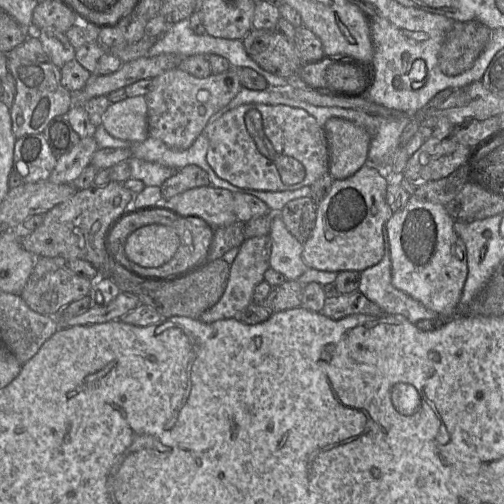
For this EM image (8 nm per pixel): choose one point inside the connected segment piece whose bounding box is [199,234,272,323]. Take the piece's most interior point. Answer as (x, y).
(247, 270)

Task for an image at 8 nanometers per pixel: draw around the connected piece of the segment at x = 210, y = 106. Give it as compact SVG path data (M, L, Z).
M178 68L165 71L152 79L152 87L144 96L147 104L148 136L162 141L168 147L176 150L189 148L196 138L203 133L212 115L226 106L242 89L236 68L231 68L221 74L211 74L199 79Z

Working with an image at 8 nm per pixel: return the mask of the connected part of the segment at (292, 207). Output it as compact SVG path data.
M308 196L289 201L279 212L287 230L302 244L313 231L317 207L318 203Z

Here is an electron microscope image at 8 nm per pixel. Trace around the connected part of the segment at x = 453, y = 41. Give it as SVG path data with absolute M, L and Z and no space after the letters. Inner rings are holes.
M477 20L454 22L439 51L441 71L456 76L471 69L489 43L492 31Z

